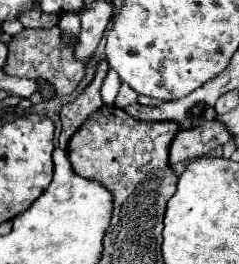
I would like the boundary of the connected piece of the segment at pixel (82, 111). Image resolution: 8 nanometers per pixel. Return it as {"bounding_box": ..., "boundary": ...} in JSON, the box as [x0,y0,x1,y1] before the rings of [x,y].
{"bounding_box":[59,59,109,149],"boundary":[[[101,59],[95,67],[95,77],[87,89],[77,97],[73,99],[71,103],[63,105],[61,109],[61,123],[63,123],[63,129],[61,129],[61,137],[59,137],[59,147],[61,149],[67,149],[69,147],[69,139],[71,135],[79,129],[79,125],[91,115],[95,113],[99,107],[103,107],[103,99],[101,99],[101,83],[105,79],[109,71],[109,65],[105,59]]]}

